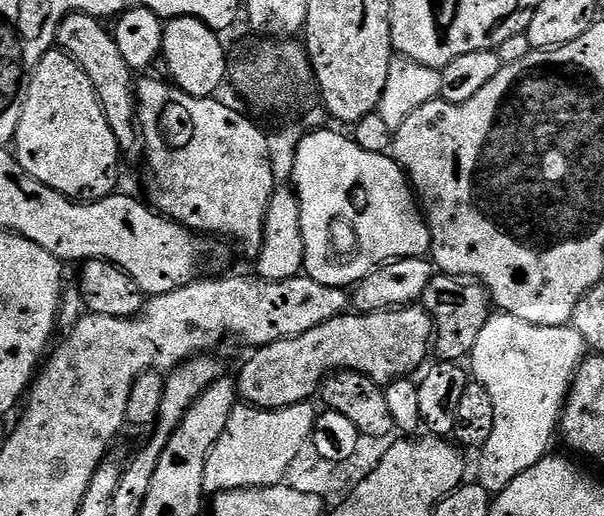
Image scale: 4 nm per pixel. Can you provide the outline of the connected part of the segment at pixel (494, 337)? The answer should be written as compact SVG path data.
M502 314L487 317L485 330L477 338L477 346L473 346L469 357L469 372L474 383L485 386L489 390L489 398L493 398L493 435L489 442L478 453L479 476L477 482L486 492L498 494L513 482L525 470L529 470L537 461L548 455L551 439L556 439L557 429L563 414L563 406L567 402L567 393L575 380L580 364L585 359L585 345L581 334L574 327L546 328L533 326L529 322L521 322L521 318L513 318Z

